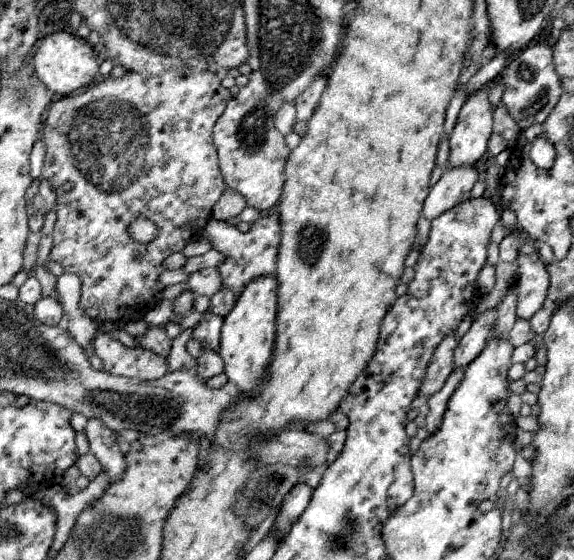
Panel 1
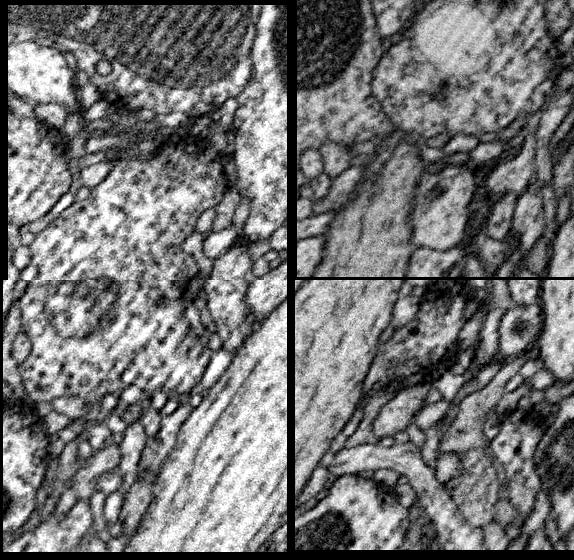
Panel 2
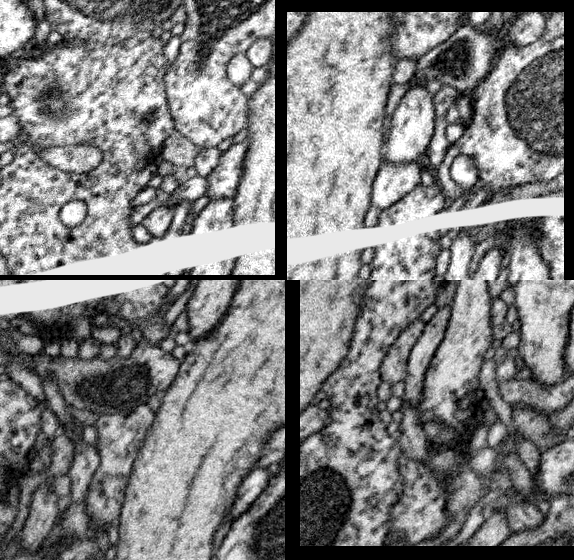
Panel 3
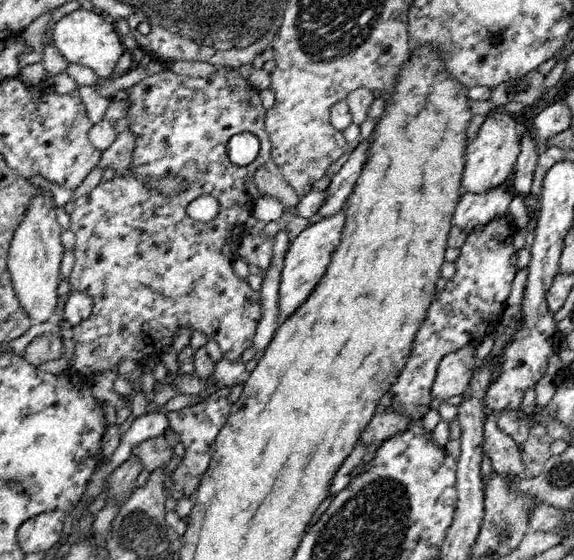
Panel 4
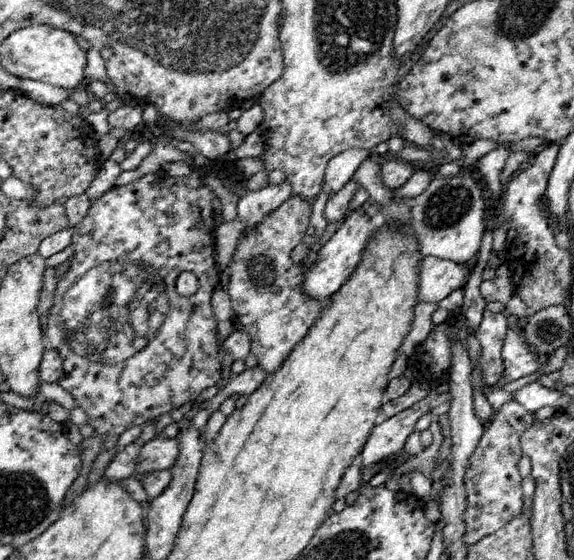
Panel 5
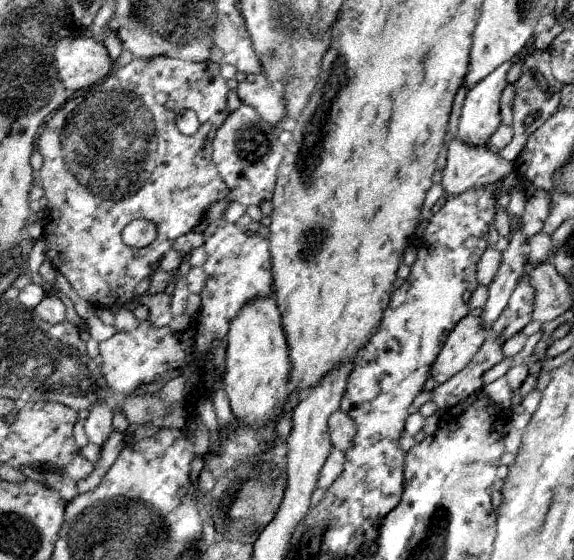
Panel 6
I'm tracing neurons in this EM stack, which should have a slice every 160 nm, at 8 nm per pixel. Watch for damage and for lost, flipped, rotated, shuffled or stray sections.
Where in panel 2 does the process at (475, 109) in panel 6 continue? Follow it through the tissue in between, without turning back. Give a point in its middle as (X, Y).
(440, 211)

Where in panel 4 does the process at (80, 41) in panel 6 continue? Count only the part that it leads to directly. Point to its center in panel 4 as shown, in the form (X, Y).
(84, 38)

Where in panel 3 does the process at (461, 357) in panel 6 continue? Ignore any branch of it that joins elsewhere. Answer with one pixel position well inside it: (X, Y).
(394, 367)

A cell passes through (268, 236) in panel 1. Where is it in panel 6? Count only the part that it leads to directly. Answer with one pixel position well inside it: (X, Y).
(240, 268)

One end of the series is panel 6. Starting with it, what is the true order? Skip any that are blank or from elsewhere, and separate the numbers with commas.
6, 1, 3, 4, 2, 5

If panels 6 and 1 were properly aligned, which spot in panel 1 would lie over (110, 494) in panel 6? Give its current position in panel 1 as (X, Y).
(110, 494)

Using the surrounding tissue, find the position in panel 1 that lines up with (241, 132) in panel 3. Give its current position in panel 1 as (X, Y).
(294, 186)

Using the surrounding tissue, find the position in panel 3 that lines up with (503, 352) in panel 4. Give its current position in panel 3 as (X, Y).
(443, 332)

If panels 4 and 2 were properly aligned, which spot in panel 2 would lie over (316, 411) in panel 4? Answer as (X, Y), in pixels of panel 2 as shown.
(257, 447)

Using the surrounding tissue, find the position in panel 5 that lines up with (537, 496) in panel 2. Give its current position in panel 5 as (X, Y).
(560, 504)

